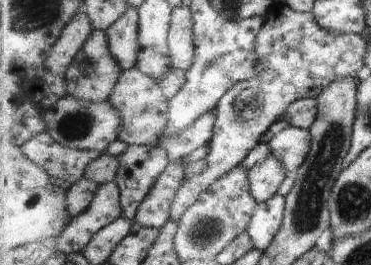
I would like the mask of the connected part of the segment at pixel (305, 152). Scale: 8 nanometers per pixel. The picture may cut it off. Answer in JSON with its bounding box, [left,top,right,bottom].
[270,126,312,171]

